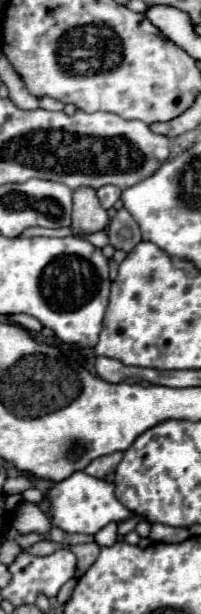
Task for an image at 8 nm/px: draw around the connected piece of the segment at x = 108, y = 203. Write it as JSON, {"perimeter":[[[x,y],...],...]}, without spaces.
{"perimeter":[[[103,186],[103,188],[99,188],[97,190],[97,198],[99,198],[99,202],[101,202],[101,206],[105,208],[105,210],[109,210],[117,200],[119,200],[119,196],[121,196],[121,188],[119,186]]]}

